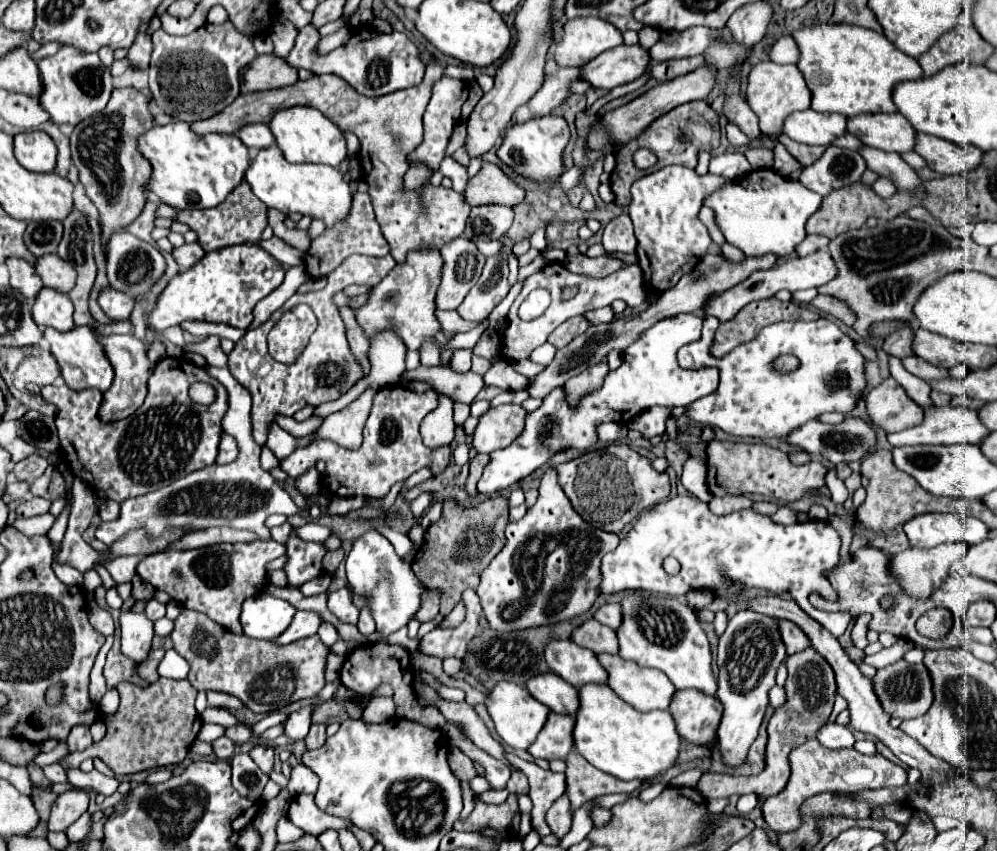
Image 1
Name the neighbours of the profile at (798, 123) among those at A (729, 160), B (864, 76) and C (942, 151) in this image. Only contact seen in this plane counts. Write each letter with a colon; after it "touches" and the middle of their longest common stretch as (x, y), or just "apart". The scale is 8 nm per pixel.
A: apart
B: touches (829, 112)
C: apart

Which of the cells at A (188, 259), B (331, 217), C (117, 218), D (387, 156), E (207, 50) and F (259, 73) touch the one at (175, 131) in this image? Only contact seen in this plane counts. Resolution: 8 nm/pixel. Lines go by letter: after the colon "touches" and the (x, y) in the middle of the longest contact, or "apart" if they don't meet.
A: apart
B: touches (248, 168)
C: touches (146, 158)
D: touches (209, 132)
E: touches (182, 121)
F: apart

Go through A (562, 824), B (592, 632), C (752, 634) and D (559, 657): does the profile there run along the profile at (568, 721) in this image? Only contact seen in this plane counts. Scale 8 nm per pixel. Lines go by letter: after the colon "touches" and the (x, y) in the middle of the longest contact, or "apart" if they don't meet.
A: apart
B: apart
C: apart
D: apart

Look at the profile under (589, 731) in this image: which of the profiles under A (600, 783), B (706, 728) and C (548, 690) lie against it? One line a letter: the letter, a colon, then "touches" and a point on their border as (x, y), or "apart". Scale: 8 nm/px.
A: touches (606, 772)
B: touches (675, 724)
C: touches (579, 701)

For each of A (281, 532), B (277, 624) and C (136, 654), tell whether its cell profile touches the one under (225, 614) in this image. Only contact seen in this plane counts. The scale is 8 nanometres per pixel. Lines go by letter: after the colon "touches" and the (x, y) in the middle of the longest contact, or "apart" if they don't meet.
A: touches (277, 541)
B: touches (241, 610)
C: apart

